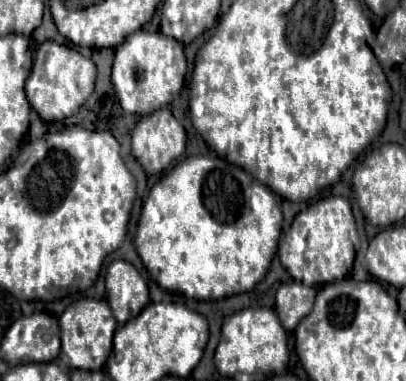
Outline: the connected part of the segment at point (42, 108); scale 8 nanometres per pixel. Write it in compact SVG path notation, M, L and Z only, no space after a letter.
M44 41L38 47L32 73L26 79L26 97L42 121L60 121L78 113L78 109L94 91L94 79L96 65L90 59L66 45Z

